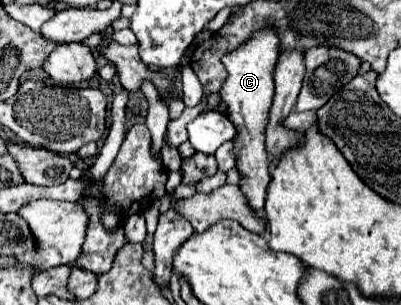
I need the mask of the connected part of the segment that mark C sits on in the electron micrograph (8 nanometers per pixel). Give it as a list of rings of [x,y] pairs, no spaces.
[[[262,29],[256,31],[250,41],[240,45],[240,49],[222,57],[222,63],[228,69],[228,79],[220,91],[220,97],[228,105],[230,121],[236,125],[236,135],[232,141],[234,141],[236,167],[244,177],[240,181],[240,187],[258,217],[264,217],[266,187],[270,183],[270,161],[264,151],[264,125],[268,121],[268,109],[272,105],[272,95],[274,95],[272,73],[278,61],[278,59],[270,59],[268,55],[272,55],[276,49],[278,49],[278,37],[274,29]]]

